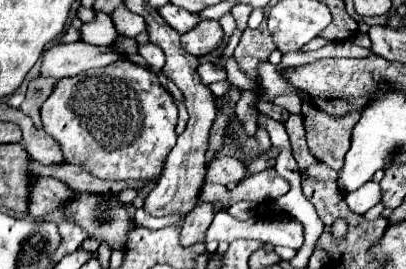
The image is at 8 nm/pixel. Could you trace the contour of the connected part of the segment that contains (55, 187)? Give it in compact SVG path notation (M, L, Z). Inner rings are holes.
M32 176L30 178L30 194L28 194L28 212L34 218L40 218L54 208L62 206L62 200L70 196L70 188L56 178Z

